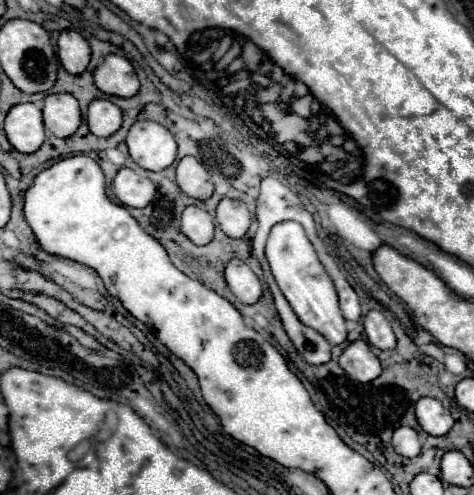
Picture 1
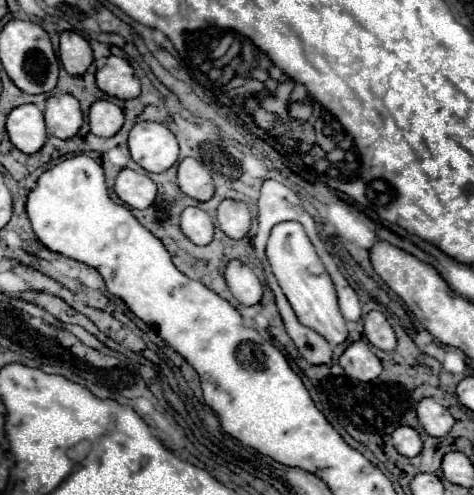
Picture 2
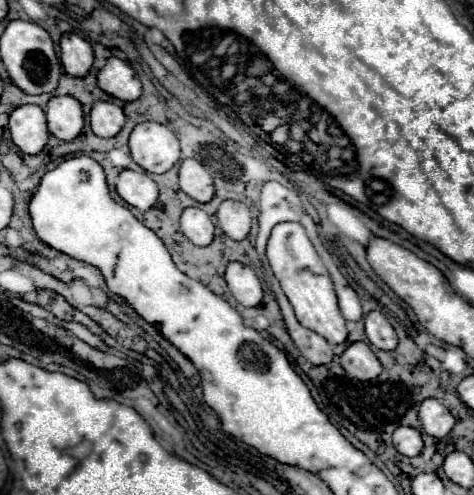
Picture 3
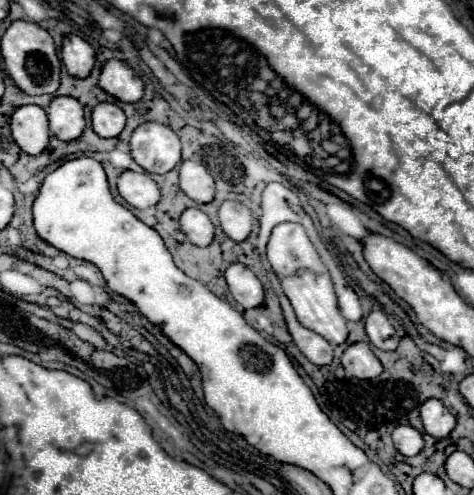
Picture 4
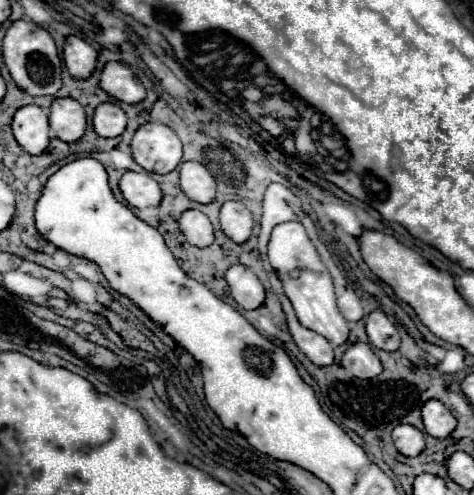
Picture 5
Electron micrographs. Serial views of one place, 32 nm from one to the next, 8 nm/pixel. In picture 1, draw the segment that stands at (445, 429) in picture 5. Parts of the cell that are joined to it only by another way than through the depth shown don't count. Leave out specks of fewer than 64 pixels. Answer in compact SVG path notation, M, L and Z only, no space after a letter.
M420 398L416 402L416 418L422 430L430 436L444 436L454 424L450 410L436 398Z

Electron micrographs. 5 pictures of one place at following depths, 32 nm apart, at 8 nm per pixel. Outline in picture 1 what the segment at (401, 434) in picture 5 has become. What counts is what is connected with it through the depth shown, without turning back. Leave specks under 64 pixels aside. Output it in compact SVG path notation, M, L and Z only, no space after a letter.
M408 426L396 428L396 432L392 436L392 446L400 456L406 456L406 458L416 458L422 448L416 430L412 430Z

